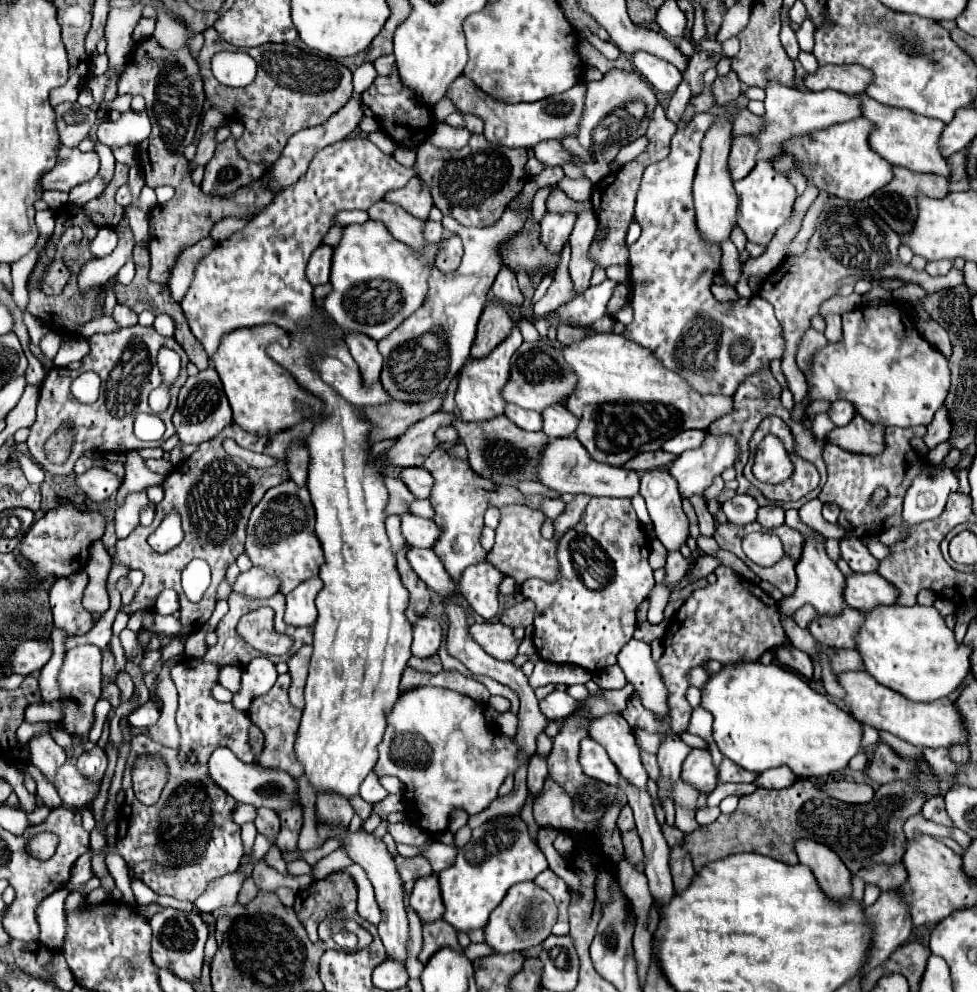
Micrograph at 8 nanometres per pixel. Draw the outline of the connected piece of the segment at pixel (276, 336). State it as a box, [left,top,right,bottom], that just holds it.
[211,323,321,437]

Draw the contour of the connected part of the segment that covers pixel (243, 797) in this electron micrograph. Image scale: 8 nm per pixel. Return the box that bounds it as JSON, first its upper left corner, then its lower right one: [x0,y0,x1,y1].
[209,747,301,811]

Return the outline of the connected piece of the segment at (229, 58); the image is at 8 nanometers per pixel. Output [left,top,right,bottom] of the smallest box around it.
[211,51,257,87]

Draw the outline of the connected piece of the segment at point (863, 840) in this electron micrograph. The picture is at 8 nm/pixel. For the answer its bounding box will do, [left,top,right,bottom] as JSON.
[683,779,925,871]

